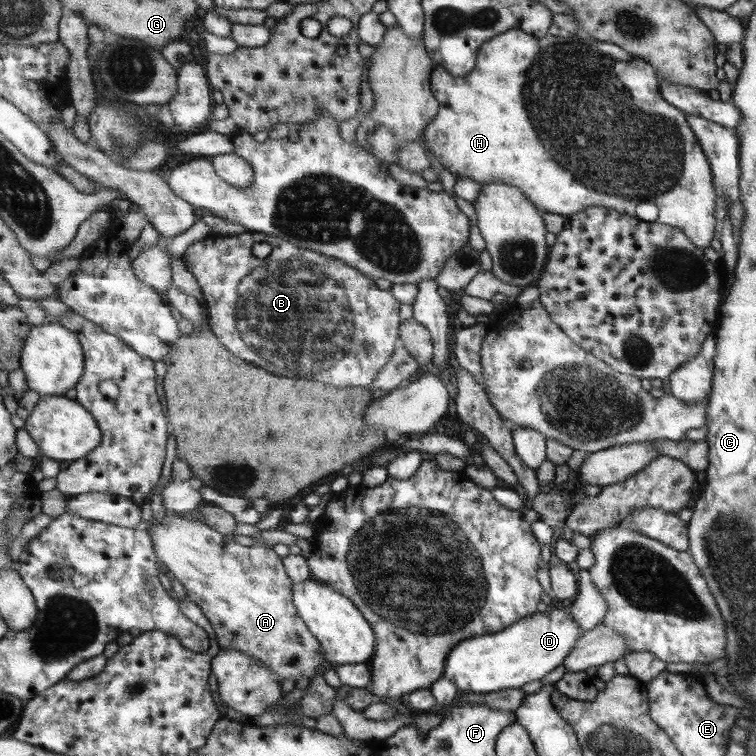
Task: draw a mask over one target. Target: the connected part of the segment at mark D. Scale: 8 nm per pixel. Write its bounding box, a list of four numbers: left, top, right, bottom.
[442,608,580,693]

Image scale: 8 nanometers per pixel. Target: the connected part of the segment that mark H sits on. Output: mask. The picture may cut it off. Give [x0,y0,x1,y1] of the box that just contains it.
[422,29,718,249]

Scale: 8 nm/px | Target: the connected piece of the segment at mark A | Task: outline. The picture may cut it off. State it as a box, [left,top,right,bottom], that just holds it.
[147,512,328,682]

